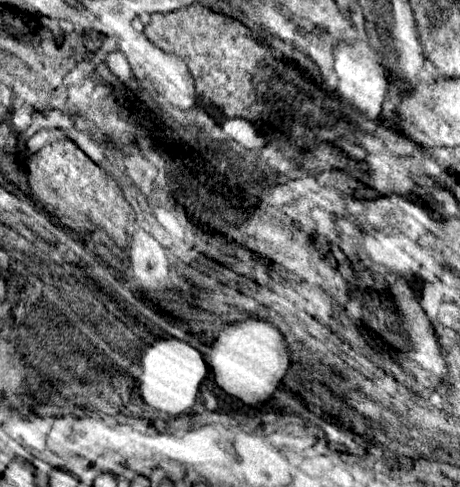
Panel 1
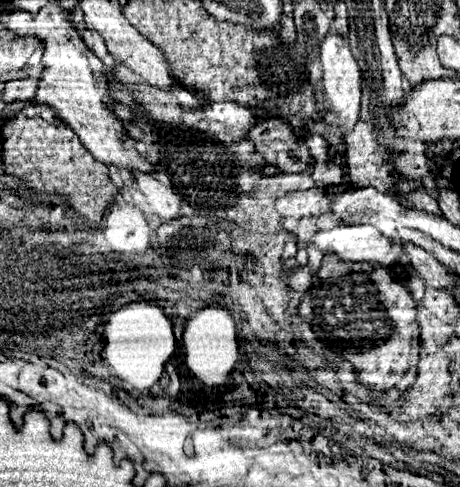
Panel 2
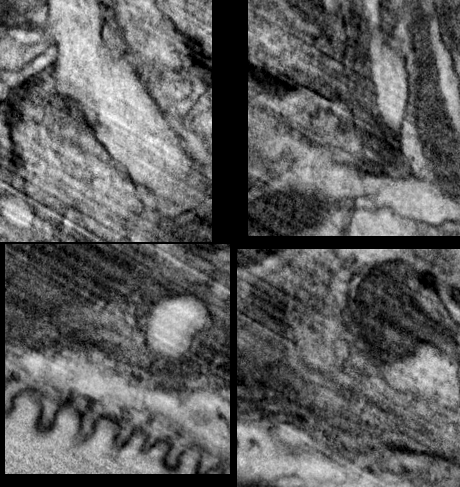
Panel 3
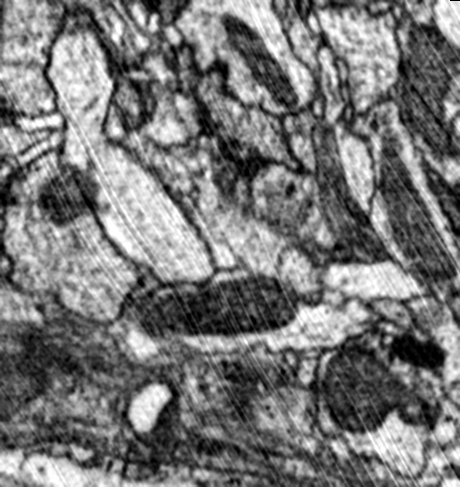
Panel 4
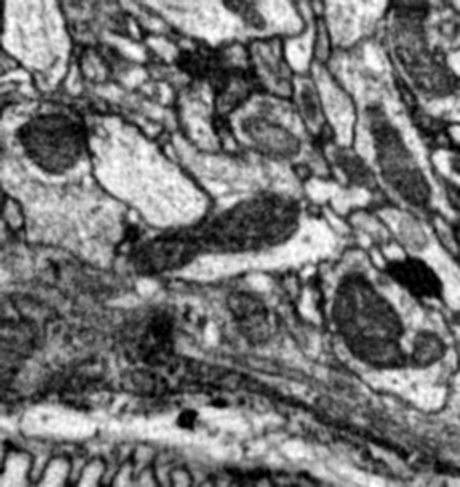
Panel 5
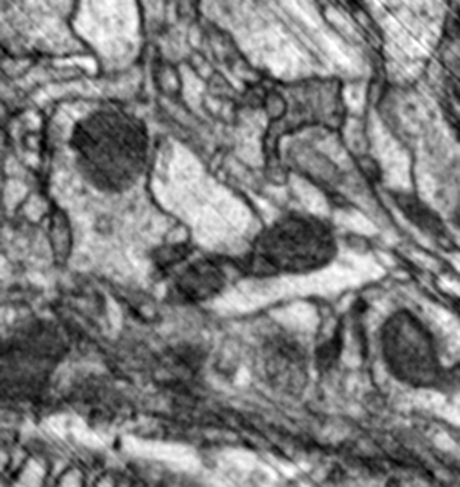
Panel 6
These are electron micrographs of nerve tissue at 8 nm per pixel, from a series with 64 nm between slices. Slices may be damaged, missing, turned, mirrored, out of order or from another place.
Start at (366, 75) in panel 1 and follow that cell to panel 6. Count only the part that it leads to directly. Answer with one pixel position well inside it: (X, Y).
(392, 157)

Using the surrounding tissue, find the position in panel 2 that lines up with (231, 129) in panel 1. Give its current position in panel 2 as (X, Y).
(221, 112)

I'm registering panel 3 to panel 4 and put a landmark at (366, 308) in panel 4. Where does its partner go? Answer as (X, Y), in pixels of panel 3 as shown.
(399, 224)

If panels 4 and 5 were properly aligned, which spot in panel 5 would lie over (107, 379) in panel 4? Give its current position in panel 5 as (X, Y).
(114, 313)

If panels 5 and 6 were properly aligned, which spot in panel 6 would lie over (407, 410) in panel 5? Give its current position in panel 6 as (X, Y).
(438, 426)

